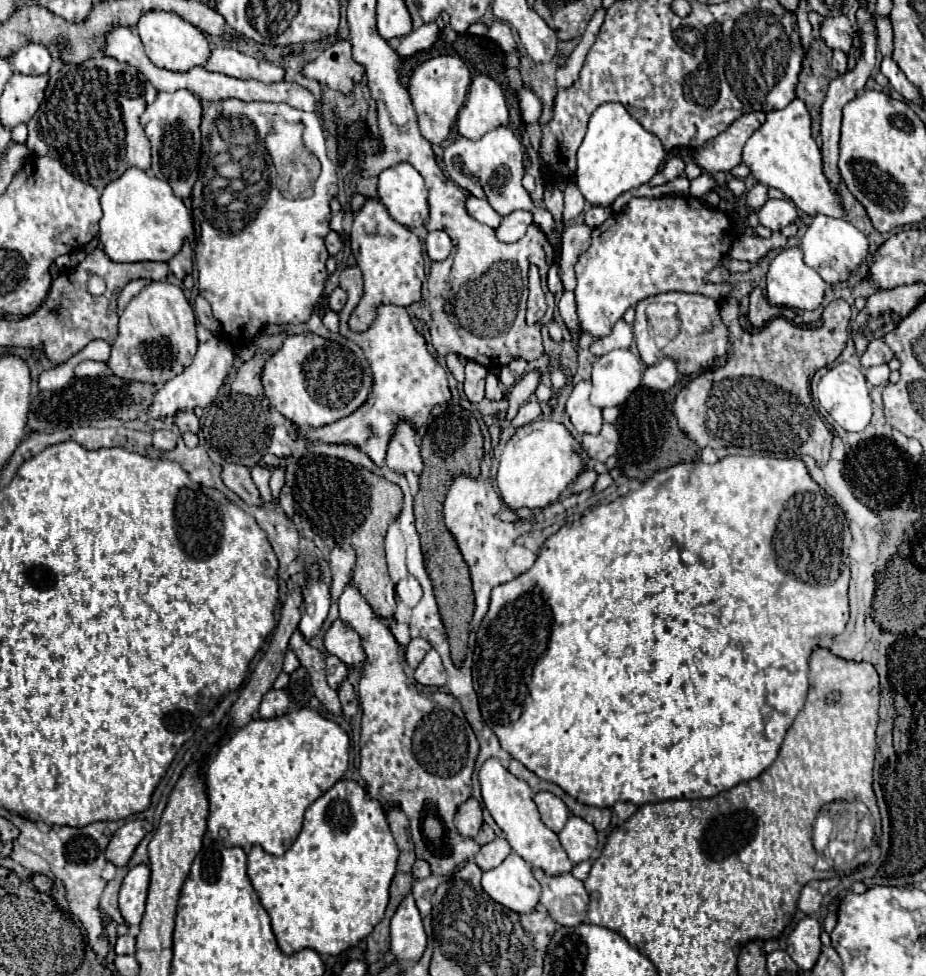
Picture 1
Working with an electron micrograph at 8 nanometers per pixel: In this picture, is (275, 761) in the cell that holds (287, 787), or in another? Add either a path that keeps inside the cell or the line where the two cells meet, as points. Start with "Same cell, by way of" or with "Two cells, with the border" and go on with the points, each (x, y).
Same cell, by way of (279, 777)

